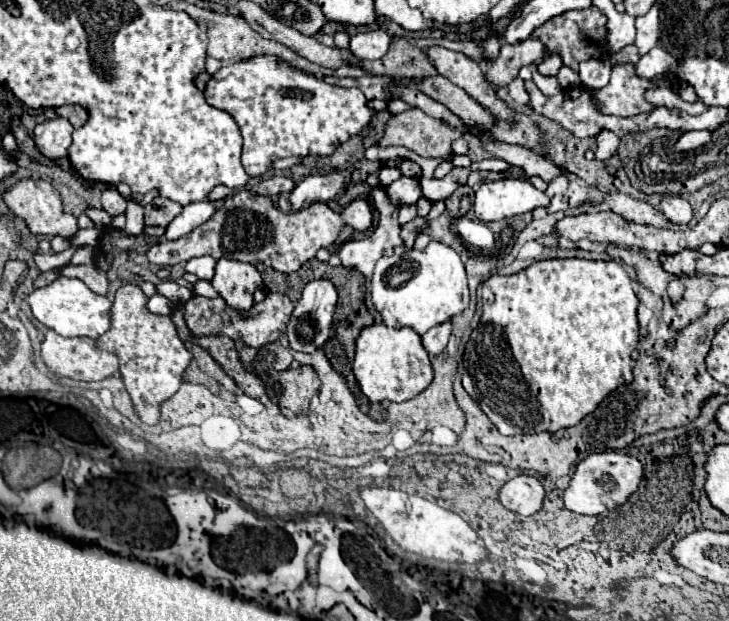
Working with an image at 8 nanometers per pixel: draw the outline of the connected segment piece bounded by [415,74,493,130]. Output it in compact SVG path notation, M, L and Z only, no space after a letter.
M427 76L427 78L417 78L415 88L429 98L445 104L453 114L457 114L465 124L469 126L479 126L479 130L489 130L493 126L493 118L489 112L477 104L463 88L455 86L449 82L445 76Z

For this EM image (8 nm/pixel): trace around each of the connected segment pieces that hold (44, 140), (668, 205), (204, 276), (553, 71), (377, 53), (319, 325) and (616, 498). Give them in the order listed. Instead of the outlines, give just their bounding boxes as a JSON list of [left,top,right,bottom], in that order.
[[33,118,73,160],[661,196,693,224],[185,256,215,280],[537,58,561,76],[349,30,391,60],[287,280,337,354],[563,452,643,516]]

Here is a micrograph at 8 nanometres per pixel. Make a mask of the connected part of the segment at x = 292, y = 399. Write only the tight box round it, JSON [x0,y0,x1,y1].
[265,366,321,418]

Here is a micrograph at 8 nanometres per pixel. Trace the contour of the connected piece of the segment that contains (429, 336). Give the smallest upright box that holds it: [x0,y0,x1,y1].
[421,322,451,356]

